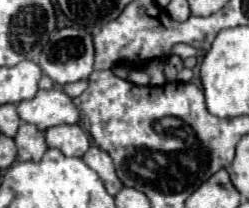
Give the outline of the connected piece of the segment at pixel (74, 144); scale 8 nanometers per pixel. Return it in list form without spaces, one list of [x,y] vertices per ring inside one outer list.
[[[57,125],[45,131],[45,139],[49,147],[61,149],[65,155],[81,157],[91,147],[89,135],[83,131],[81,125]]]

